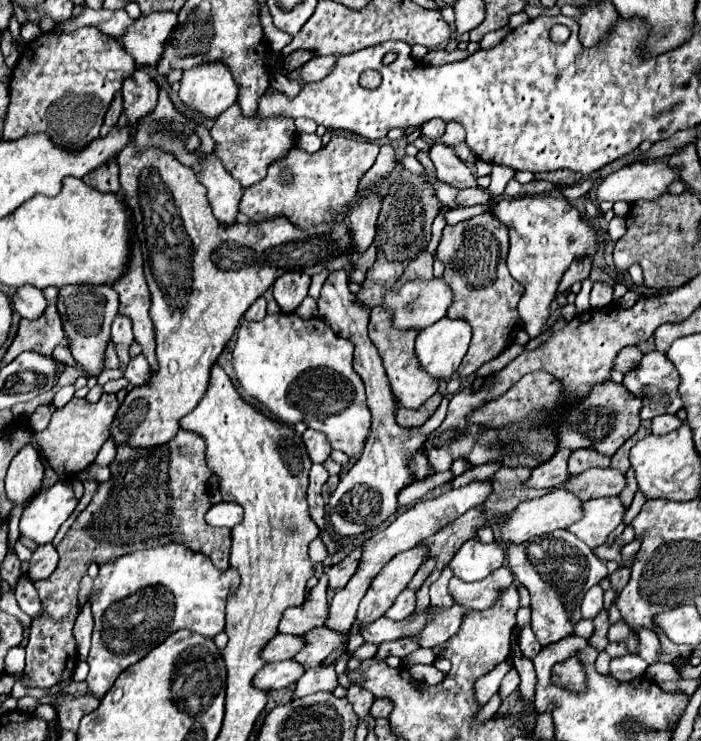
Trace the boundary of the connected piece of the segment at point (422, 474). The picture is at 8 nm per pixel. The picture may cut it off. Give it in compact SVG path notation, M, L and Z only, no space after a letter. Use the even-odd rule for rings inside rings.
M417 452L417 454L415 454L415 458L413 458L413 462L411 462L411 468L413 468L417 480L423 480L423 478L427 478L429 474L433 474L433 472L429 472L429 462L425 460L425 454L423 454L423 452Z

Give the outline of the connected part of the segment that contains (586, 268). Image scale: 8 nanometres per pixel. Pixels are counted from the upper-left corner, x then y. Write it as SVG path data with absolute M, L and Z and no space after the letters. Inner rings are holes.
M583 257L574 261L564 274L559 288L555 294L559 307L567 304L567 297L564 295L575 282L582 282L588 278L592 268L592 261L588 257Z

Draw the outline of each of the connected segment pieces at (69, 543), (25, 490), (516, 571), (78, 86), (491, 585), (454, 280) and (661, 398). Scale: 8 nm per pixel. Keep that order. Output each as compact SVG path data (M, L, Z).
M179 430L173 440L169 440L163 446L157 448L145 448L145 450L133 450L133 448L119 448L115 460L109 464L111 480L105 484L99 484L99 490L95 492L89 506L77 516L71 530L63 538L63 542L57 546L59 552L59 566L55 572L45 580L35 580L35 588L39 592L39 598L43 602L43 614L39 618L33 618L29 642L25 646L27 650L27 666L21 676L21 682L29 688L51 688L59 684L65 678L71 678L75 664L77 664L77 644L73 636L75 620L81 612L79 608L79 584L81 578L87 574L89 564L109 564L117 560L123 554L129 554L133 550L153 548L157 544L165 542L183 542L187 548L195 552L205 552L211 560L215 560L215 566L225 570L229 568L229 528L213 528L205 522L205 514L211 508L209 502L209 478L213 476L213 470L207 466L205 458L205 440L199 434Z
M23 448L15 460L11 462L9 470L7 470L7 478L5 478L5 490L7 496L17 502L17 512L13 512L13 516L9 518L9 548L15 550L15 542L19 540L19 516L21 516L21 506L25 504L27 498L31 498L37 488L41 486L43 480L43 464L37 456L35 448Z
M557 530L549 536L537 536L525 544L509 544L507 564L519 584L527 586L531 594L531 630L535 632L541 646L557 642L571 634L577 620L581 620L581 596L593 584L599 584L607 576L607 566L601 562L591 548L573 536L569 530Z
M83 26L73 32L51 30L43 32L39 38L27 42L23 46L23 54L13 68L13 76L9 82L9 108L3 124L3 140L13 140L17 136L47 132L57 146L67 150L77 150L89 144L89 140L99 136L99 128L103 124L103 116L113 100L113 96L121 90L121 82L135 70L133 56L119 44L119 40L99 32L95 26Z
M503 566L491 572L485 580L479 582L463 582L459 578L451 578L449 582L449 594L455 602L465 604L473 610L485 610L493 604L497 604L501 592L511 586L511 572L507 572Z
M493 214L473 216L465 222L443 228L443 238L437 246L437 256L445 264L443 278L455 292L447 316L465 320L473 330L469 350L457 370L461 378L473 374L481 364L499 356L509 344L513 344L515 334L523 328L517 311L523 287L511 278L507 270L507 252L509 230Z
M647 352L647 354L643 354L641 362L633 370L625 372L621 384L625 388L629 388L629 392L643 402L643 408L639 412L641 420L651 420L653 416L659 416L659 414L675 414L681 408L681 398L677 396L677 384L679 384L677 370L659 352Z

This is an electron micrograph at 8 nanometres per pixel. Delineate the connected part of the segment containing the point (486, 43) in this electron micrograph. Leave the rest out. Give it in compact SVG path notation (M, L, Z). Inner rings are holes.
M503 26L501 30L495 30L495 32L487 34L487 36L479 42L479 46L481 46L483 50L487 50L487 48L495 48L495 46L497 46L509 32L511 32L511 28L509 28L509 26Z

